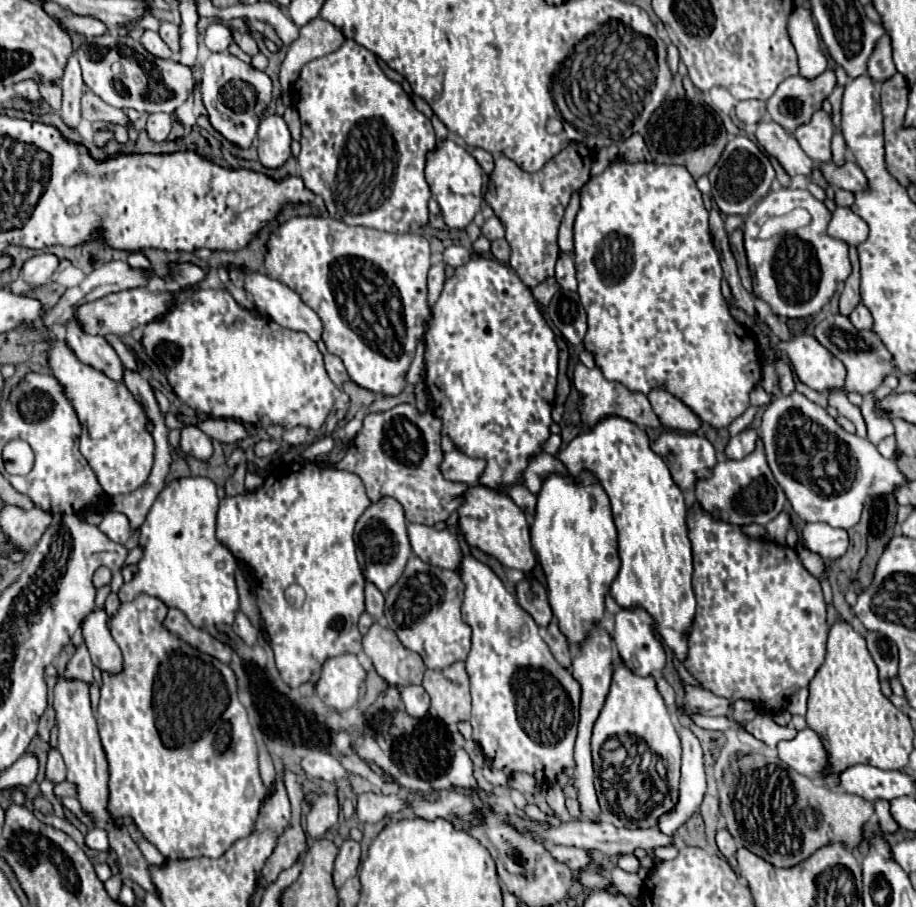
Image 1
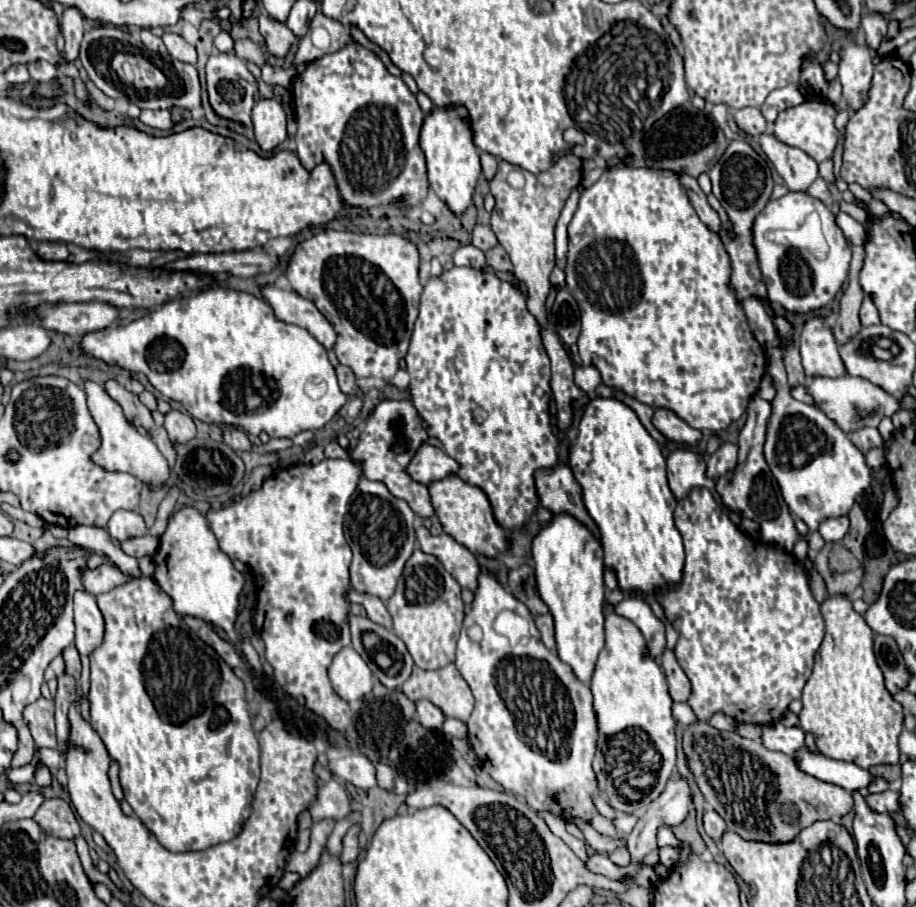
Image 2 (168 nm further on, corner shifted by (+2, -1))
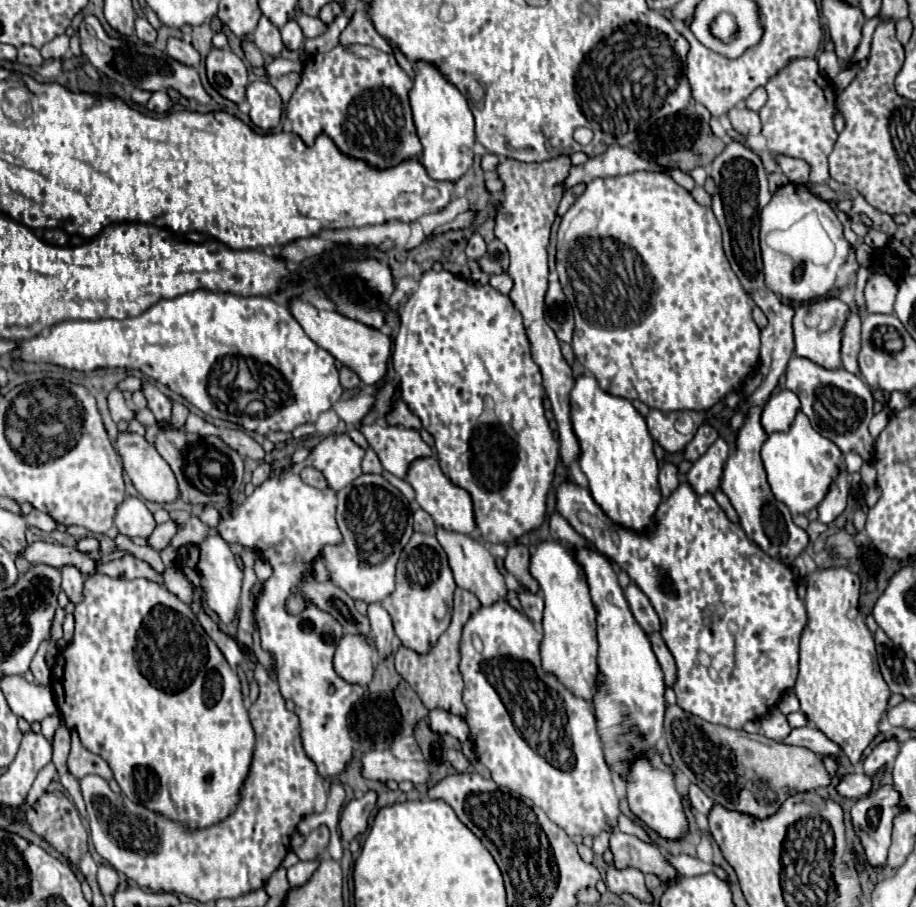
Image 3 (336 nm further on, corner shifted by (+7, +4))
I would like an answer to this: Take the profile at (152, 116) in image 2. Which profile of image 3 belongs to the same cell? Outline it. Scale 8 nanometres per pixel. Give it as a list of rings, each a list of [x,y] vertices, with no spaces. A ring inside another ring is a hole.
[[[158,91],[158,93],[152,93],[150,101],[146,103],[146,109],[148,109],[148,111],[160,113],[160,115],[168,113],[168,111],[170,111],[170,107],[172,107],[172,101],[170,101],[170,97],[166,95],[166,91]]]

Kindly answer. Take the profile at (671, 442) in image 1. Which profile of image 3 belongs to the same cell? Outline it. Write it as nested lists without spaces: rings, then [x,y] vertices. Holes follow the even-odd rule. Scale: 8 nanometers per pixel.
[[[664,463],[660,469],[660,489],[662,489],[662,497],[668,499],[670,493],[676,489],[676,485],[680,485],[682,477],[678,473],[678,467],[674,463]]]

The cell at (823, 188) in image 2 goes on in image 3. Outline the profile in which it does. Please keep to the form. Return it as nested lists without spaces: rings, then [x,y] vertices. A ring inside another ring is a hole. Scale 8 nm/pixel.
[[[794,59],[784,71],[780,71],[766,85],[768,101],[760,109],[762,135],[768,141],[772,155],[784,153],[790,157],[804,159],[810,165],[810,181],[824,183],[828,175],[828,155],[836,143],[834,113],[836,95],[834,87],[826,77],[820,75],[816,59]]]

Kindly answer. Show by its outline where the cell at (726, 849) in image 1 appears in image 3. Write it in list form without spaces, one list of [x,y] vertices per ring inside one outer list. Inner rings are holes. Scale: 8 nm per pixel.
[[[690,785],[690,801],[692,801],[692,807],[696,811],[700,811],[702,815],[708,815],[710,809],[712,809],[712,805],[714,805],[712,799],[706,793],[702,793],[696,785]]]

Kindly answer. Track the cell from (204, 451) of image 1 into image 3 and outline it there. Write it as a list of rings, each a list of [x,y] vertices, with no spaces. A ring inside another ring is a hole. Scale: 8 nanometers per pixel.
[[[144,383],[144,397],[148,399],[148,409],[154,413],[158,427],[170,425],[172,415],[172,401],[152,383]]]

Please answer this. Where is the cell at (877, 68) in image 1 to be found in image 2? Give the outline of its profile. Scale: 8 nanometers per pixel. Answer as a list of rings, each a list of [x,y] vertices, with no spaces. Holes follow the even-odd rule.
[[[869,12],[861,18],[861,26],[865,30],[865,44],[869,48],[877,48],[885,36],[887,30],[887,20],[883,18],[881,12]]]

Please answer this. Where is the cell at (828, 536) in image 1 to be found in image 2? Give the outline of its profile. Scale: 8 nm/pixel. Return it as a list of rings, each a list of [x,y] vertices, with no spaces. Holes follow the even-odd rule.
[[[837,516],[837,518],[827,518],[821,522],[819,532],[825,542],[837,542],[841,540],[849,530],[849,518],[847,516]]]

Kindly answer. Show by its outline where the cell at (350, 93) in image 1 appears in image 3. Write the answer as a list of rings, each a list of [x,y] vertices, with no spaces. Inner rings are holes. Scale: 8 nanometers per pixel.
[[[336,45],[328,53],[310,55],[302,69],[302,81],[296,87],[286,117],[292,123],[292,131],[304,141],[304,145],[312,147],[318,135],[328,135],[340,153],[360,159],[374,169],[392,169],[408,159],[420,159],[422,145],[416,135],[416,127],[412,121],[412,111],[408,103],[408,93],[412,89],[410,77],[400,69],[396,59],[388,53],[378,51],[370,45]]]

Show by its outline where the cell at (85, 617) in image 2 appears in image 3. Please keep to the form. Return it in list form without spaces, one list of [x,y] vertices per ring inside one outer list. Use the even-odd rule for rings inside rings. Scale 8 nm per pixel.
[[[64,567],[62,571],[62,589],[68,599],[78,605],[84,599],[84,575],[74,567]]]

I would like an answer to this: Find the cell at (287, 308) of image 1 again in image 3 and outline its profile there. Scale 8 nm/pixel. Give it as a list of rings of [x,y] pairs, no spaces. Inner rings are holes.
[[[298,297],[290,299],[290,313],[294,315],[294,319],[302,325],[306,335],[316,345],[320,345],[322,349],[332,353],[340,363],[354,369],[358,373],[358,377],[362,379],[362,383],[374,385],[376,381],[380,381],[384,377],[386,361],[390,357],[390,347],[392,347],[392,339],[388,335],[384,335],[382,331],[370,329],[362,323],[350,321],[336,311],[318,311],[314,305],[310,305],[308,301],[302,301]]]

